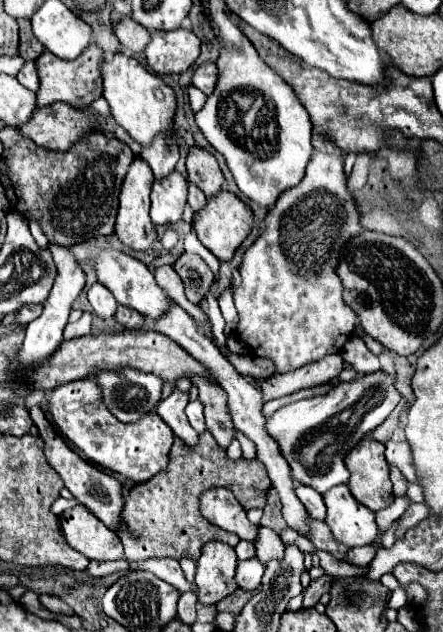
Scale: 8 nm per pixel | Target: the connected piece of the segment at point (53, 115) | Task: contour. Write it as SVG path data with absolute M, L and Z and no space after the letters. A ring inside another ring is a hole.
M56 102L44 108L36 106L30 122L18 126L22 136L48 150L68 150L92 128L94 120L88 116L88 112L70 108L64 102Z

